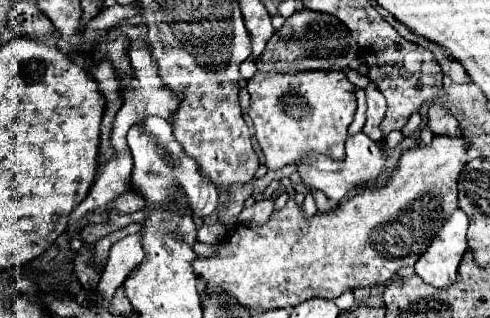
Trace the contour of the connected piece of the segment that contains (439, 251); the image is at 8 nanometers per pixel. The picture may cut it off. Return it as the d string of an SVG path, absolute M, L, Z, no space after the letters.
M459 209L439 229L431 245L415 263L415 273L429 285L449 287L457 279L457 269L467 251L469 219Z

